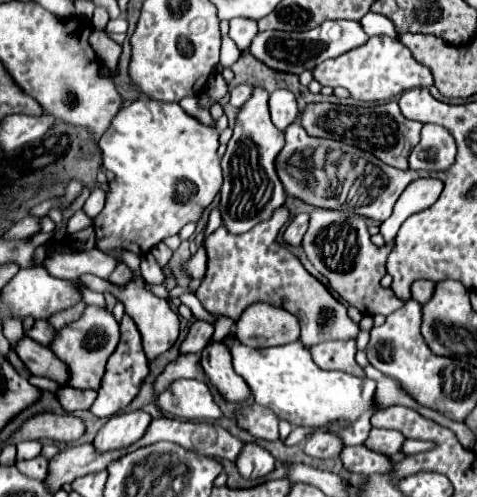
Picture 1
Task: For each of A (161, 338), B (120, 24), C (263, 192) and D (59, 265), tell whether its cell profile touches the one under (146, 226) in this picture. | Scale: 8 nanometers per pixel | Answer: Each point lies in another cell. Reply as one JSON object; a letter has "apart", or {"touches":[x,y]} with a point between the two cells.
{"A":{"touches":[129,253]},"B":"apart","C":{"touches":[222,177]},"D":{"touches":[106,254]}}

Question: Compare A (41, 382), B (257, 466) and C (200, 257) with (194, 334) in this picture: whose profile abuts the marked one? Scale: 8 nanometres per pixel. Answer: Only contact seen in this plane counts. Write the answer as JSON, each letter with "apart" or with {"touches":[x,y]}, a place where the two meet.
{"A":"apart","B":"apart","C":"apart"}

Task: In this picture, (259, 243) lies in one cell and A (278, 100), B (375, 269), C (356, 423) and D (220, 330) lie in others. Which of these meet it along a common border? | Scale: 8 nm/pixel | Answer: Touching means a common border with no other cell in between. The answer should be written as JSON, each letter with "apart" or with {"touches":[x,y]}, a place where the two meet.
{"A":"apart","B":{"touches":[336,296]},"C":{"touches":[303,344]},"D":{"touches":[226,316]}}

